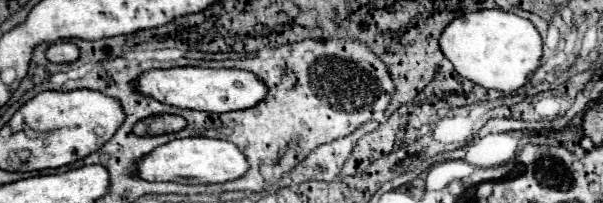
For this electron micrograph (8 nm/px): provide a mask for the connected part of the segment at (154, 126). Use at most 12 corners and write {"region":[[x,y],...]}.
{"region":[[178,115],[140,119],[134,133],[140,137],[174,133],[186,127]]}

